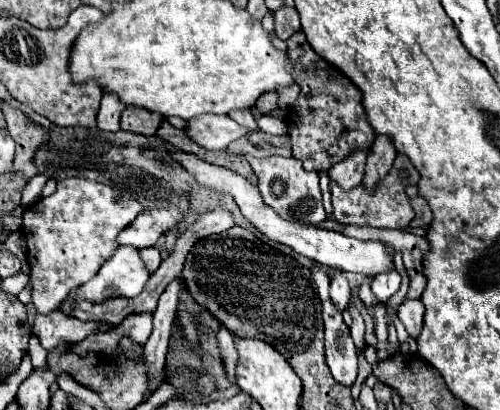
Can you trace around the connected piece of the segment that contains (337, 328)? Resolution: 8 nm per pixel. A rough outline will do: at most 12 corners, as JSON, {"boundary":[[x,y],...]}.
{"boundary":[[314,265],[322,301],[326,363],[332,377],[352,387],[358,355],[342,311],[328,295],[328,275]]}

